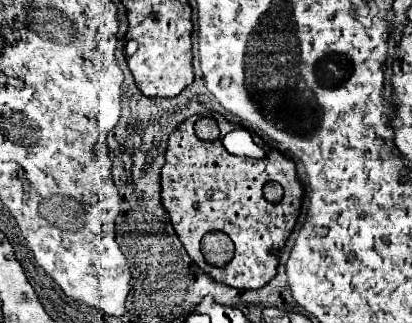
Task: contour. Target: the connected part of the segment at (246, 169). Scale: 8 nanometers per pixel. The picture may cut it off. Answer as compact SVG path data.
M189 117L189 119L187 119L185 123L181 123L181 125L173 131L173 135L169 137L169 147L167 147L167 153L165 153L165 165L163 165L163 169L161 169L161 187L163 187L163 191L161 191L161 201L163 201L163 203L181 203L181 223L201 223L201 235L205 235L205 233L209 233L209 231L223 231L223 233L227 233L227 235L231 237L231 241L235 243L235 249L239 249L239 251L237 251L237 253L239 253L239 255L237 255L237 263L239 263L239 265L243 263L243 265L247 267L247 279L249 279L247 289L261 289L263 285L267 285L267 283L275 277L277 265L279 265L279 251L283 249L283 247L273 247L273 239L269 239L269 235L273 235L273 227L269 227L269 207L277 207L277 205L265 201L265 197L263 197L263 185L269 183L269 181L281 183L281 187L285 189L285 197L283 197L283 201L281 201L281 211L277 211L277 215L281 215L281 223L289 223L289 227L295 227L297 217L299 217L299 213L301 213L303 195L305 195L303 185L301 185L299 179L297 179L295 163L293 163L293 159L289 159L287 155L281 155L281 153L275 151L275 149L269 151L269 157L267 157L267 159L251 159L251 157L229 155L229 153L223 149L221 139L217 139L217 141L201 141L201 139L195 135L195 131L193 131L195 121L197 121L197 117Z

